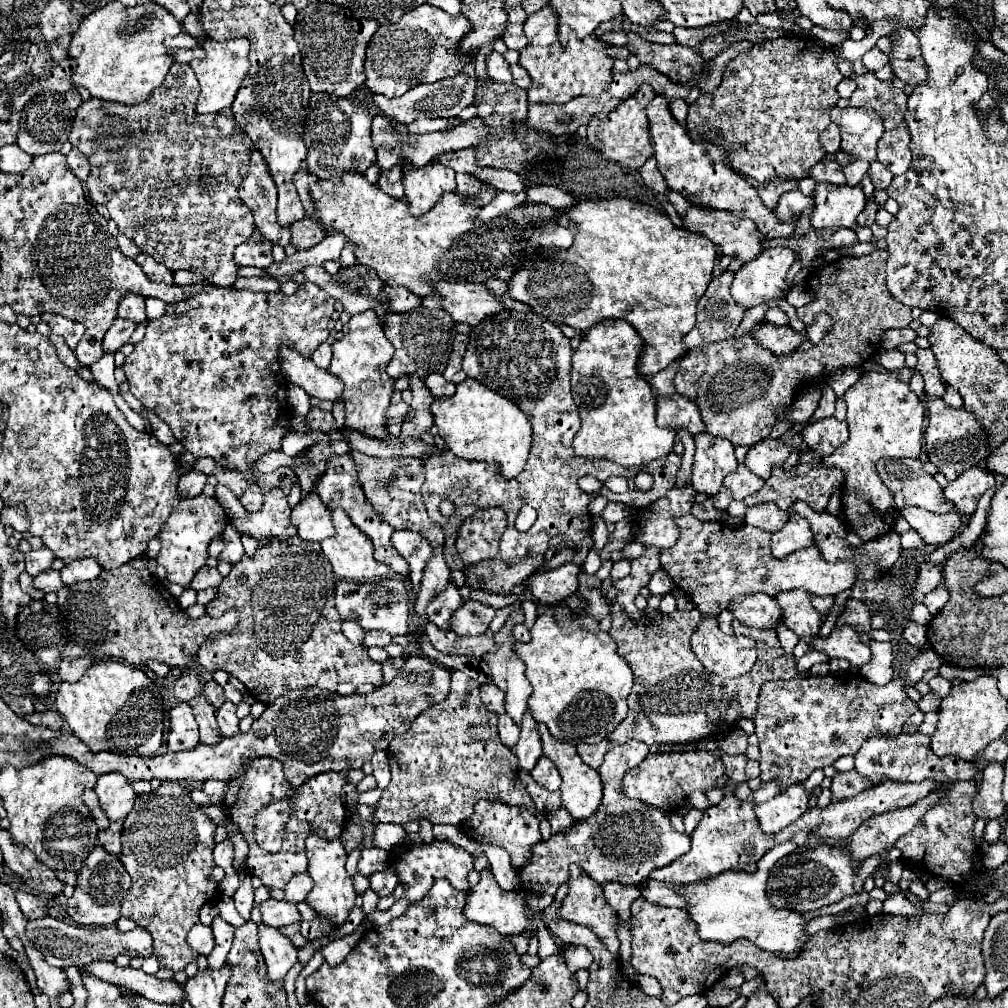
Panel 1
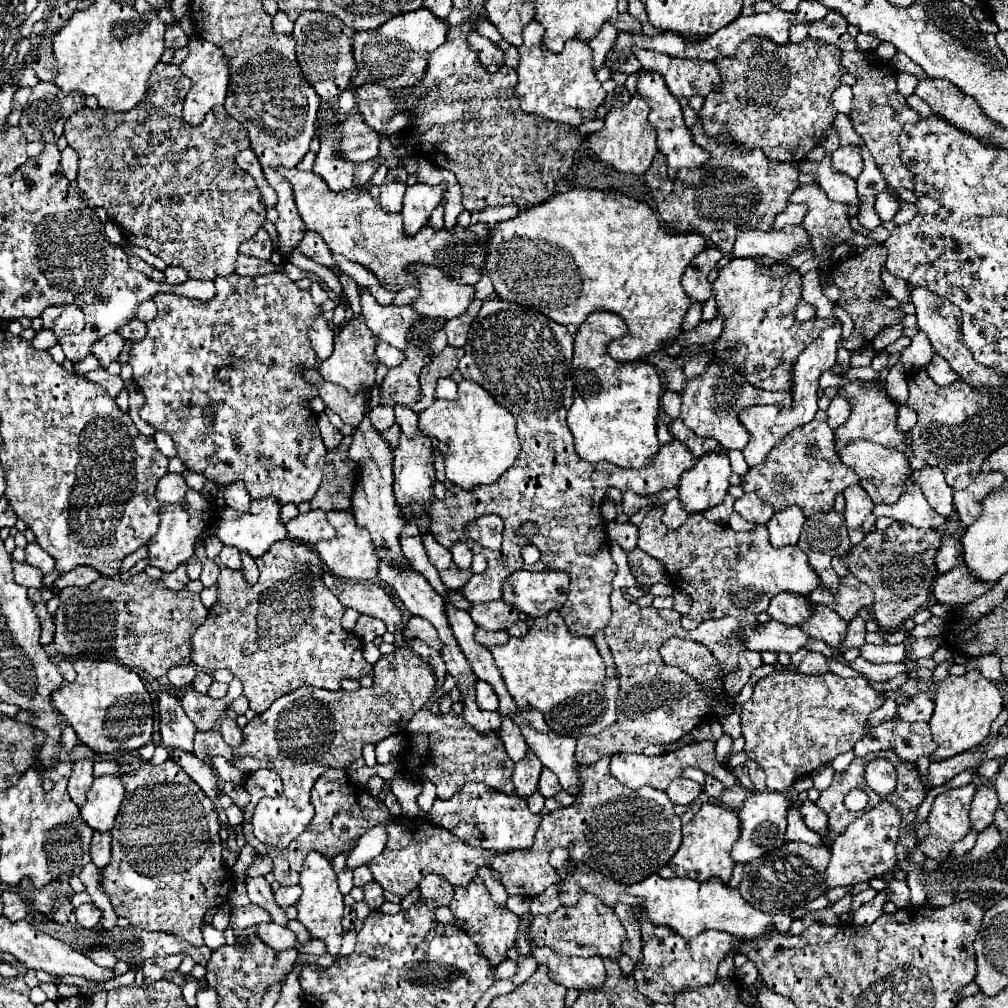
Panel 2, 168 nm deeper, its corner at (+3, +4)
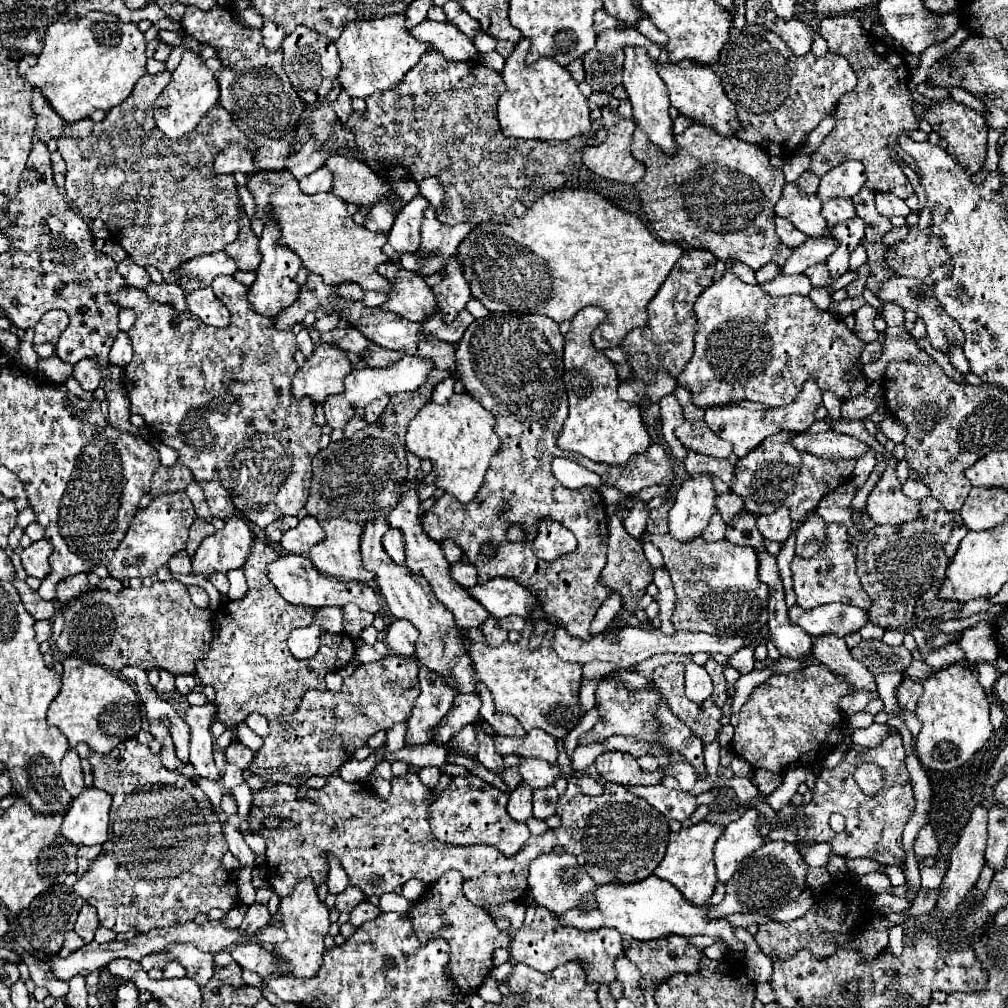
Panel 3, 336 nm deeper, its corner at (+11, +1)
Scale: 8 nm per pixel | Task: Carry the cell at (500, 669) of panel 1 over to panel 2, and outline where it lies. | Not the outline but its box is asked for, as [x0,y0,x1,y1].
[513,711,581,795]

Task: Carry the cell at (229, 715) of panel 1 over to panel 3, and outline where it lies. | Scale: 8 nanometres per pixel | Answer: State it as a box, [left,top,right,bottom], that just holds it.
[225,740,253,770]

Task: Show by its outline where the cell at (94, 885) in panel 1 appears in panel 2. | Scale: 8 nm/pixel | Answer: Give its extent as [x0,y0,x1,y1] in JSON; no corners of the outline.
[75,903,101,929]

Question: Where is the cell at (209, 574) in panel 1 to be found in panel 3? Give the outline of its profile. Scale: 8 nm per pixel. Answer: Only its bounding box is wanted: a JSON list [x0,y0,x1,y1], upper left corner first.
[169,550,191,574]

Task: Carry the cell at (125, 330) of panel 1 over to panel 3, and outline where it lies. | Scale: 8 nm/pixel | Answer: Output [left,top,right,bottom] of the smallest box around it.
[73,358,103,392]

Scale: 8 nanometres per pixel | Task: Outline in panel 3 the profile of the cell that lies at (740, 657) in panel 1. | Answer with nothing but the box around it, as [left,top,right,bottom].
[639,532,769,636]

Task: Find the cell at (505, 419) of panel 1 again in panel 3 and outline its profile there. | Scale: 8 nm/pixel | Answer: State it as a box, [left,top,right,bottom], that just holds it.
[407,392,501,502]

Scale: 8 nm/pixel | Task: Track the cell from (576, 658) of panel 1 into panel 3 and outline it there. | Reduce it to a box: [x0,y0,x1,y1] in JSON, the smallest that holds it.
[471,620,581,738]

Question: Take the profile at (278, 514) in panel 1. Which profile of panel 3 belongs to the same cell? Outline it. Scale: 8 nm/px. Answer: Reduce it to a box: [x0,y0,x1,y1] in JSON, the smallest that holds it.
[193,516,253,576]

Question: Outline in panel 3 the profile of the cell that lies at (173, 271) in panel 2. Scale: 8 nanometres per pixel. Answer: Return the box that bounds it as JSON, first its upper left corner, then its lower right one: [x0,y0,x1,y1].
[145,282,187,312]

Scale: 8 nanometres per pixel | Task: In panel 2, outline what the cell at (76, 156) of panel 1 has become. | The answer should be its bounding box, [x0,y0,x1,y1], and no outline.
[61,147,79,183]

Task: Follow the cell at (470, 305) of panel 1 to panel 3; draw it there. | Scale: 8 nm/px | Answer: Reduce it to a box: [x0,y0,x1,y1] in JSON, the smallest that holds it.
[377,262,437,322]

